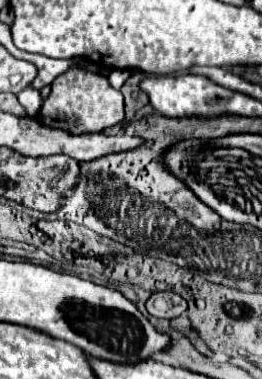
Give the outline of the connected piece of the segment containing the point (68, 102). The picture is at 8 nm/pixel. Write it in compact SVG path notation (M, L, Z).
M71 68L65 74L57 76L51 84L51 94L45 98L39 110L39 122L51 128L67 130L71 134L83 132L101 132L107 126L113 126L125 118L123 114L123 96L119 90L111 88L107 76L93 74L83 68Z

